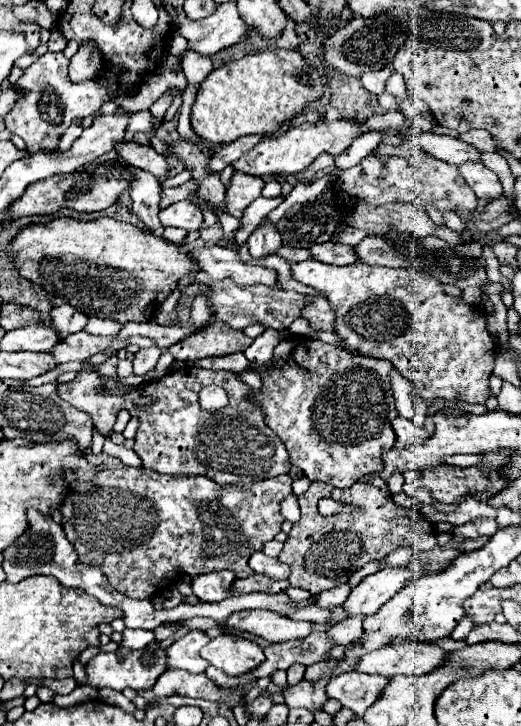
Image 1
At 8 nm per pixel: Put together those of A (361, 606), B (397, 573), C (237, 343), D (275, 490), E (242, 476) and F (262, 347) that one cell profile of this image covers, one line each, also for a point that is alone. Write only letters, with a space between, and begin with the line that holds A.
A B
C
D
E
F

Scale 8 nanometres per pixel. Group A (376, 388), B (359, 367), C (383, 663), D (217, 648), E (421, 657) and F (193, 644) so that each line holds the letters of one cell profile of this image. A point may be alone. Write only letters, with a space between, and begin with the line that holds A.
A B
C E
D
F

